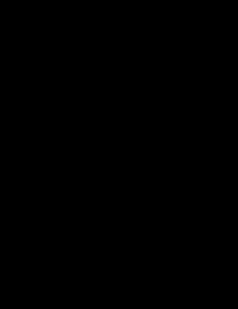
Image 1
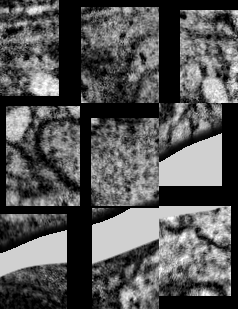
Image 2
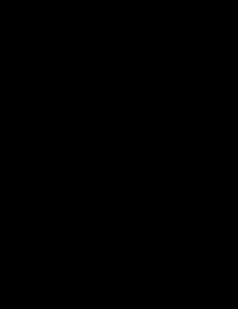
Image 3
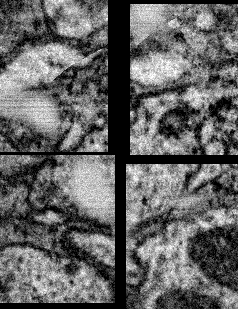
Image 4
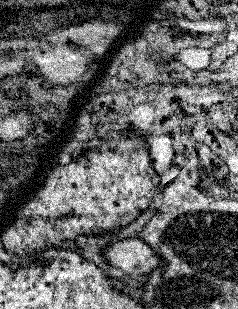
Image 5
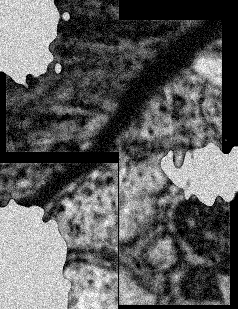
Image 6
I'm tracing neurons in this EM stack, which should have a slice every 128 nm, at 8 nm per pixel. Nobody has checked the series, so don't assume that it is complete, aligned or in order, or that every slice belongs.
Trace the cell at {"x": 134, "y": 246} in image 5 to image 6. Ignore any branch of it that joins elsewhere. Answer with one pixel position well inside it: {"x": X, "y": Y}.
{"x": 162, "y": 255}

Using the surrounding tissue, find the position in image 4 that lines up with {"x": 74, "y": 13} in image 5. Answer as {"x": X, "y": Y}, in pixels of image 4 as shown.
{"x": 51, "y": 6}

